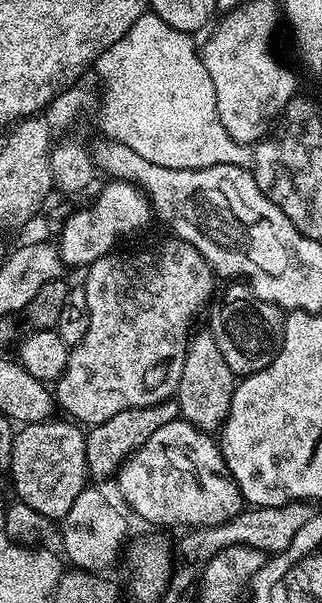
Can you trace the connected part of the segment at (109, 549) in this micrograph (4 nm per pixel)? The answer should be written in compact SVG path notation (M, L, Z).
M107 482L89 484L83 488L81 494L73 502L72 509L60 521L61 540L63 542L64 557L76 569L86 570L91 573L105 572L115 560L120 559L122 550L128 541L129 518L131 511L123 502L116 487L111 487Z

